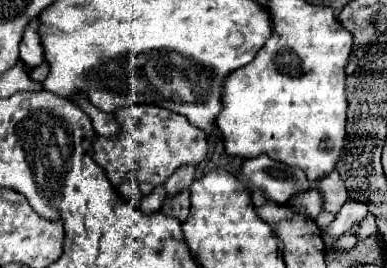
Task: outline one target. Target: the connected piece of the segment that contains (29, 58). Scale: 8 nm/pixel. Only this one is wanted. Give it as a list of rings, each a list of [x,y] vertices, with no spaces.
[[[37,18],[29,24],[29,28],[25,30],[25,36],[19,44],[21,50],[21,62],[31,70],[35,66],[39,66],[43,62],[43,48],[39,44],[39,36],[37,36]]]

